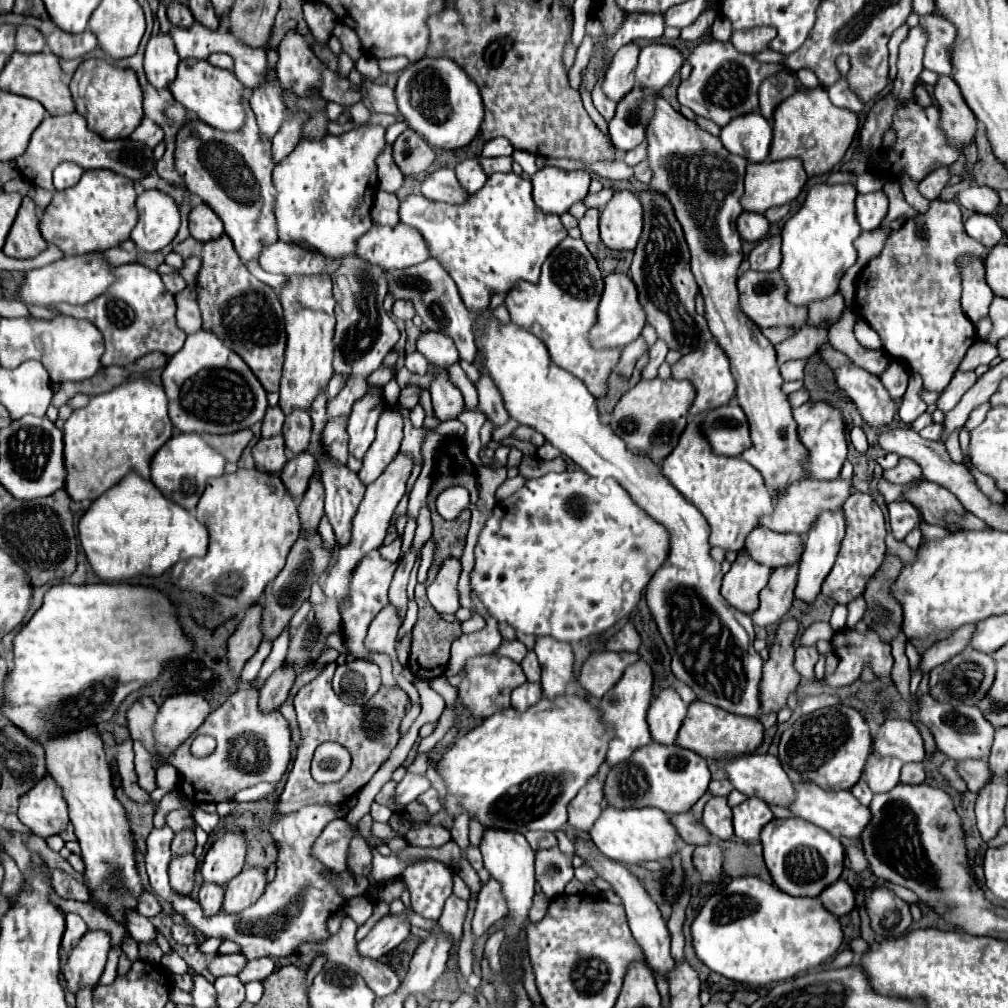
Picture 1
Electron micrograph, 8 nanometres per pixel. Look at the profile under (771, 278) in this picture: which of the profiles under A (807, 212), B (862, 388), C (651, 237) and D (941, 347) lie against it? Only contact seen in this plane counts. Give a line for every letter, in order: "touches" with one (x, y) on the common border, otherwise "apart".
A: touches (785, 292)
B: apart
C: apart
D: apart

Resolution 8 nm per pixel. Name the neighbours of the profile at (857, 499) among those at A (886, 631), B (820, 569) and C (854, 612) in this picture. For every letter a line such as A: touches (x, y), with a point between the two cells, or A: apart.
A: touches (872, 575)
B: touches (839, 548)
C: touches (853, 599)

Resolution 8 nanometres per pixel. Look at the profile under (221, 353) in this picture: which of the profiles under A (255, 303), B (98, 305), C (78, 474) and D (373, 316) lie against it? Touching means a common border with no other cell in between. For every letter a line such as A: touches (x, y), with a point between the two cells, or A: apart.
A: touches (239, 356)
B: touches (181, 347)
C: touches (167, 407)
D: apart

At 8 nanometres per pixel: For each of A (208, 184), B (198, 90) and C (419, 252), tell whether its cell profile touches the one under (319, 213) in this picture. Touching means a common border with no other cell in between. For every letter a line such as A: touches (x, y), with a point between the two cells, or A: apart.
A: touches (273, 204)
B: apart
C: touches (358, 238)

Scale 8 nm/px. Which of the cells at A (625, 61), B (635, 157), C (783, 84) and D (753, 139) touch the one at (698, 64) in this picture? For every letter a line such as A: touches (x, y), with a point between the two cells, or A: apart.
A: apart
B: apart
C: touches (761, 83)
D: touches (738, 116)

